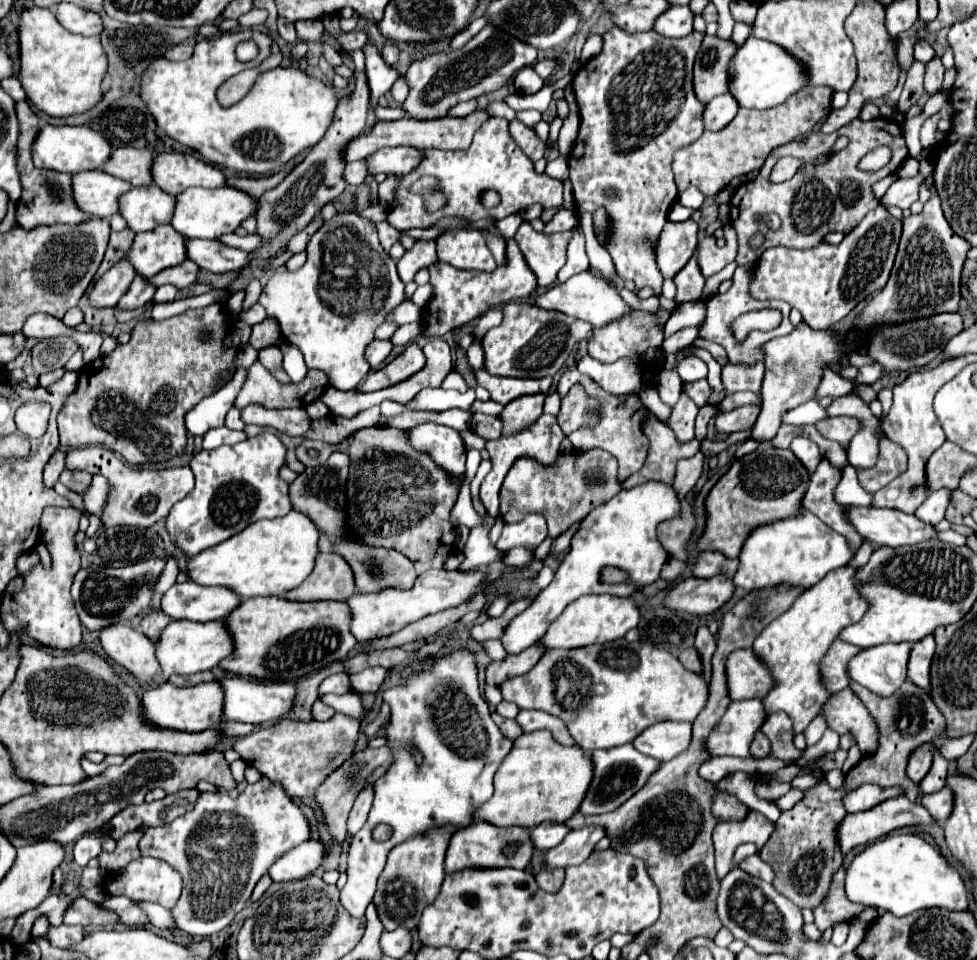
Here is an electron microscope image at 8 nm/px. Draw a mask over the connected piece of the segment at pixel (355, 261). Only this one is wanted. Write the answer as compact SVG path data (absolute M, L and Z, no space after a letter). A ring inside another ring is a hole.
M340 213L326 221L310 239L308 261L296 273L288 273L284 267L278 267L268 279L260 295L260 305L270 317L276 317L282 333L288 343L296 345L306 361L308 369L318 369L328 375L332 387L342 391L356 389L364 375L370 371L370 365L364 357L366 345L374 341L374 331L386 321L386 317L406 301L404 283L396 273L396 263L382 249L376 227L372 221L362 219L358 213Z

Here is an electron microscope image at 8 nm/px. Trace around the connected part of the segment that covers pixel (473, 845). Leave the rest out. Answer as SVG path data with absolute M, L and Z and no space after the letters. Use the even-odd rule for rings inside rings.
M474 823L466 829L460 829L448 847L446 853L446 873L460 873L462 869L498 869L498 867L514 867L526 869L532 857L532 843L530 843L530 829L524 827L494 827L490 823Z

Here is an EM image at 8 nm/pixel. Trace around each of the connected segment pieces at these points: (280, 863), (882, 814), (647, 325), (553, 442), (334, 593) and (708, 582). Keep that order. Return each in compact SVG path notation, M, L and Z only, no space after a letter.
M308 839L306 843L290 849L288 853L280 855L268 869L268 875L274 883L282 881L298 881L318 869L322 865L326 849L322 847L320 839Z
M904 795L892 797L888 801L878 803L874 809L866 809L862 813L848 813L844 817L844 821L838 823L838 847L840 847L840 853L846 855L850 849L854 849L858 845L868 845L868 843L888 835L894 829L900 829L906 825L930 825L930 823L934 823L934 819L922 805L910 803L908 797L904 797Z
M660 307L656 313L648 311L630 311L630 317L622 317L622 321L610 321L610 325L594 327L592 337L588 341L588 353L602 361L602 363L614 363L622 357L640 357L648 347L660 347L664 341L664 325L670 317L670 311Z
M540 415L532 425L520 429L516 435L504 435L500 439L486 441L486 451L490 453L490 459L492 459L492 471L486 475L486 479L480 485L480 501L486 507L486 511L488 513L498 513L498 491L500 491L500 485L502 485L506 473L510 471L510 467L514 465L516 459L530 457L530 459L550 467L558 459L558 447L560 447L560 441L564 437L568 437L568 435L562 433L554 415Z
M318 553L316 567L310 577L284 597L290 601L346 601L354 591L354 573L350 565L338 553Z
M716 575L710 579L684 577L674 583L662 601L666 609L688 611L694 615L710 615L720 609L734 593L732 579Z

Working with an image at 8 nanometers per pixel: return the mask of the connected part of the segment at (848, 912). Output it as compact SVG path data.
M840 867L834 875L832 887L828 891L828 895L824 897L824 901L814 909L814 917L816 917L816 927L820 931L826 931L828 927L834 927L838 923L844 923L852 917L856 917L862 909L866 909L864 905L854 905L846 893L844 893L844 867Z

